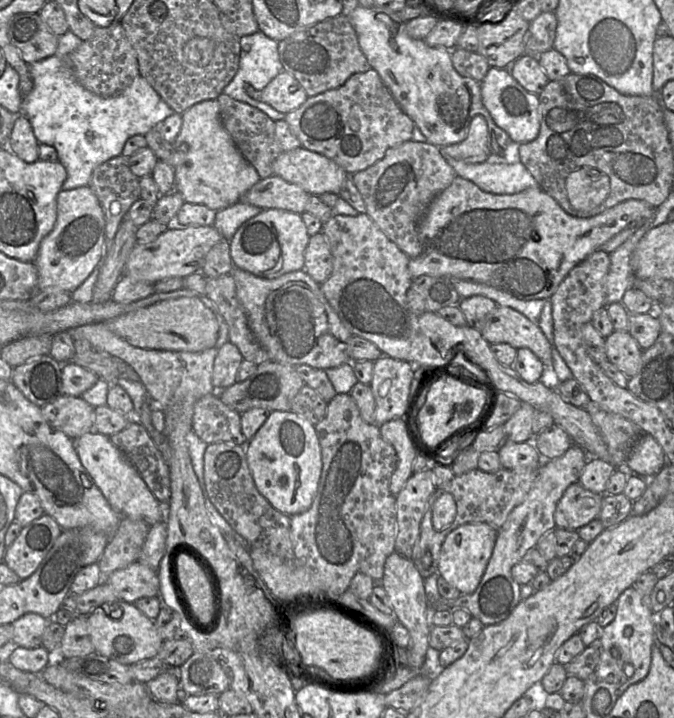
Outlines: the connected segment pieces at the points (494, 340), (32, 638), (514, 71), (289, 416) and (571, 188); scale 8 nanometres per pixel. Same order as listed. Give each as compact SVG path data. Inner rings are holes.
M497 307L487 316L481 335L490 344L507 343L533 351L544 365L540 381L557 390L560 381L553 368L551 344L540 327L526 316L510 307Z
M27 613L12 623L12 646L33 649L42 646L42 636L49 619L36 613Z
M524 54L506 69L523 88L535 95L539 95L550 81L539 64L538 56Z
M271 411L264 424L245 445L245 453L257 490L275 509L292 516L310 508L322 471L321 447L315 425L292 411Z
M582 167L567 176L565 186L571 206L579 211L589 211L606 199L610 180L597 169Z

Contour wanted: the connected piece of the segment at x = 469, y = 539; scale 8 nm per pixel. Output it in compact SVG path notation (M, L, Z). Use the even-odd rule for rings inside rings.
M467 523L451 531L440 550L438 576L443 577L461 594L471 594L478 587L493 553L498 531L487 523Z

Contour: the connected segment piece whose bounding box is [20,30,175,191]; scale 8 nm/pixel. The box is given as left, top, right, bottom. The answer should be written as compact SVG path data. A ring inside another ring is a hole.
M70 30L58 37L56 53L28 64L33 89L22 98L22 113L29 120L39 144L53 146L58 161L67 171L62 190L87 186L95 168L107 160L122 155L126 141L134 135L145 135L157 128L174 110L151 87L137 76L115 97L101 97L84 88L67 66L67 55L83 41Z

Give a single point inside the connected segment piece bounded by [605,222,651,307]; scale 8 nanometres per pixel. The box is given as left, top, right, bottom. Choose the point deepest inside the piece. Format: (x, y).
(620, 277)

